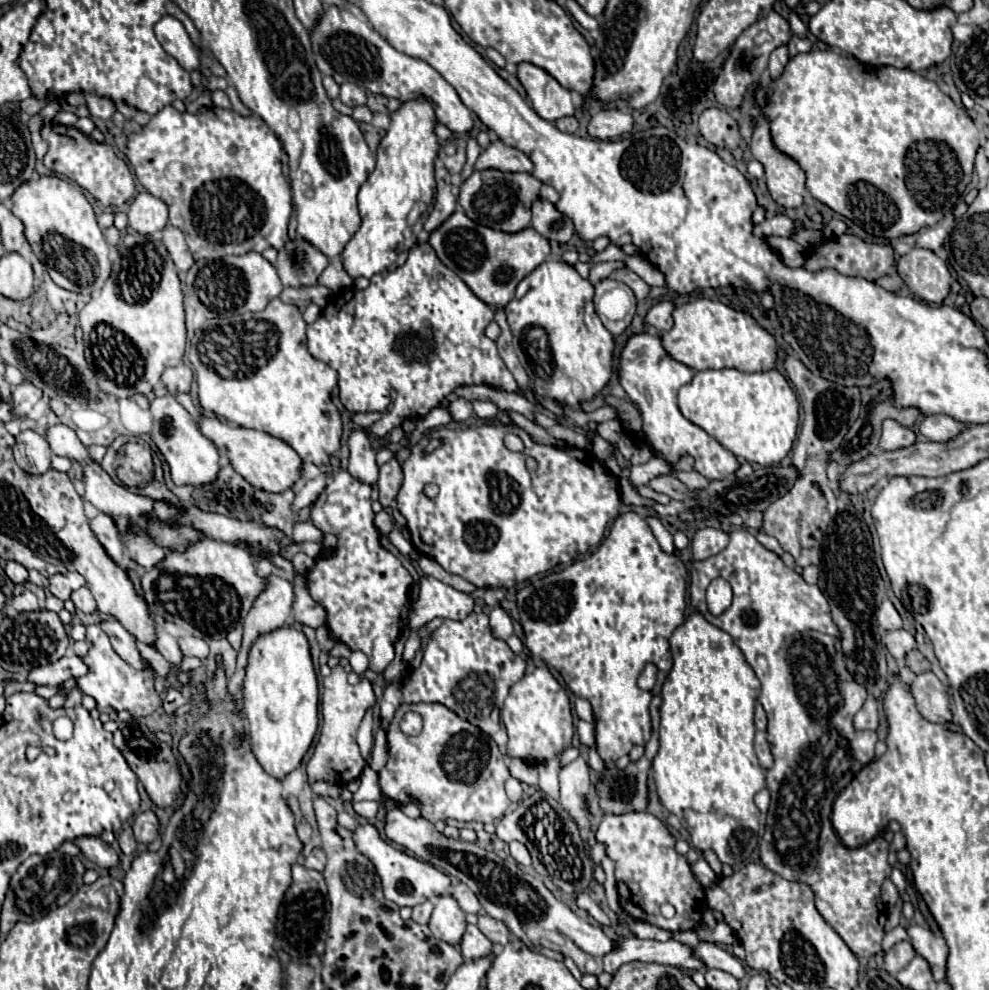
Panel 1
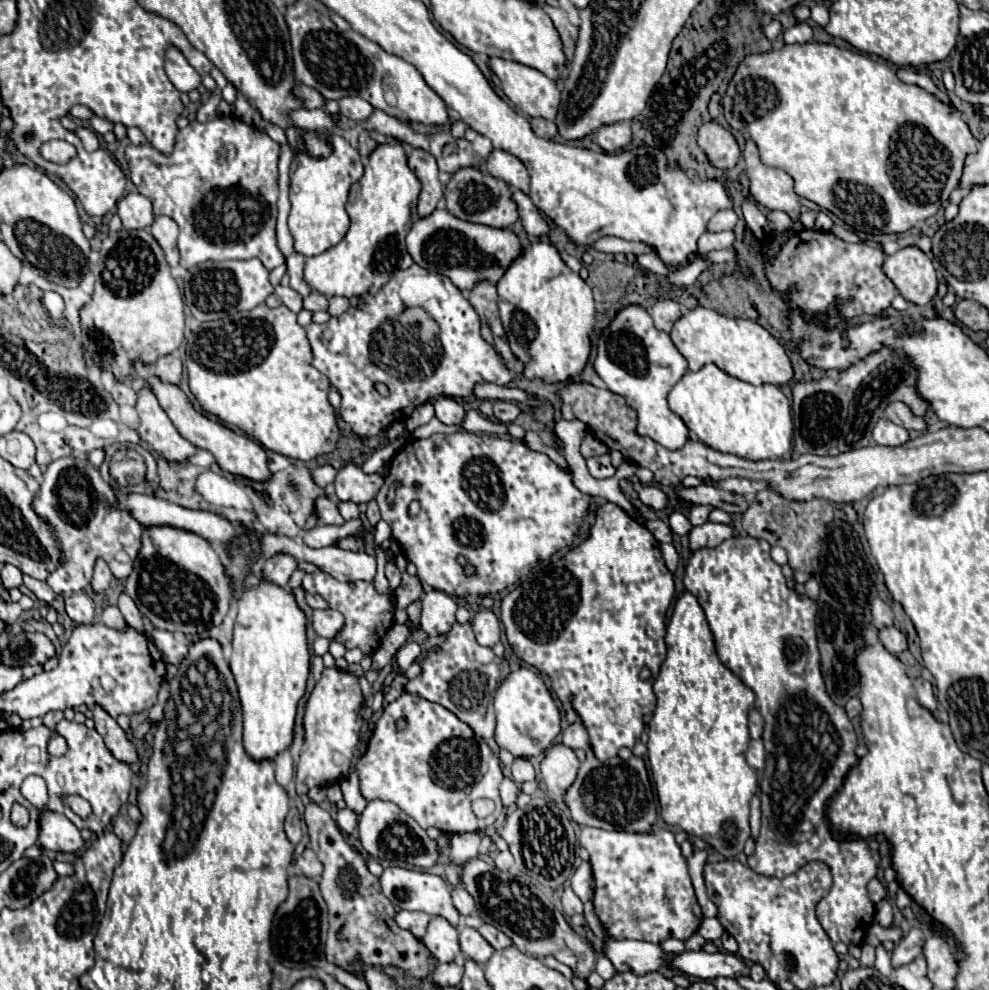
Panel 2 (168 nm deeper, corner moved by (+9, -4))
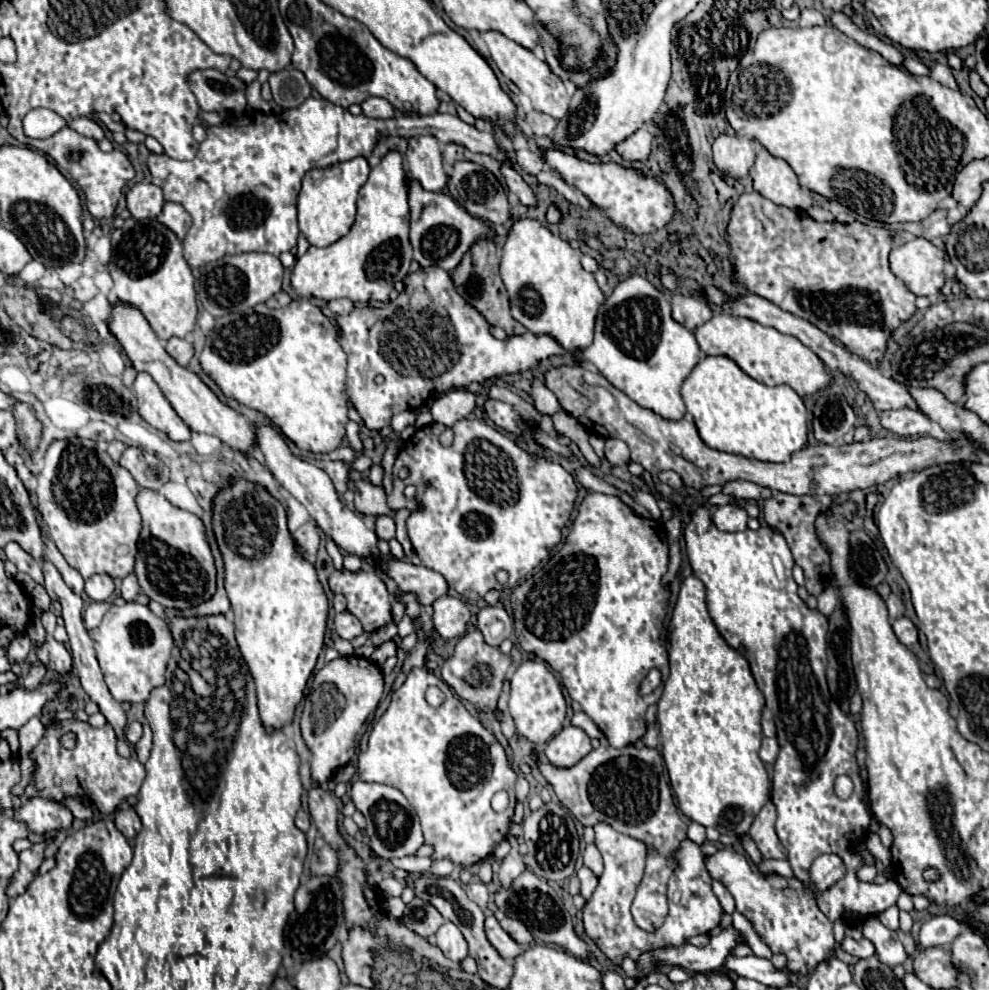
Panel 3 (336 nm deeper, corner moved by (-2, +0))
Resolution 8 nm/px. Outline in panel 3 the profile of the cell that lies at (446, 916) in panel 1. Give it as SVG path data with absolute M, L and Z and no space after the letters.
M445 921L437 931L437 947L455 963L463 961L467 957L467 941L459 927L451 921Z

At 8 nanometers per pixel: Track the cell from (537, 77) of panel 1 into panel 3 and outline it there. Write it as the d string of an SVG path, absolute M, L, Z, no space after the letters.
M497 31L481 33L481 37L485 39L485 43L489 47L489 53L491 53L491 59L495 61L495 65L499 67L499 71L507 79L511 79L519 87L519 91L523 95L527 95L531 99L531 103L533 103L533 107L537 111L543 111L543 113L547 113L547 115L551 115L555 119L561 119L567 113L567 109L569 109L569 93L567 93L563 81L555 73L551 73L551 69L549 69L547 63L543 63L529 49L521 47L519 43L507 39L505 35L501 35Z

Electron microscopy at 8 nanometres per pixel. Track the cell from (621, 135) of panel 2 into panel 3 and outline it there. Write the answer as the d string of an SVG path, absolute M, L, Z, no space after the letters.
M637 129L625 141L615 145L615 151L629 161L643 161L651 153L651 133L647 129Z

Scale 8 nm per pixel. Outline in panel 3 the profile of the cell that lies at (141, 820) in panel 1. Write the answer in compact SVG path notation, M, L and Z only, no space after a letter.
M121 805L119 811L113 815L113 819L115 819L115 825L119 827L119 831L121 831L129 841L133 841L135 835L141 831L141 819L139 819L139 815L135 813L135 809L129 807L129 805Z

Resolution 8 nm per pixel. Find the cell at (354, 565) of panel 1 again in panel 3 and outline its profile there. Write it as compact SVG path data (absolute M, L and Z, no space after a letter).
M333 571L329 587L347 599L347 611L361 621L365 633L373 633L393 621L389 593L381 575Z

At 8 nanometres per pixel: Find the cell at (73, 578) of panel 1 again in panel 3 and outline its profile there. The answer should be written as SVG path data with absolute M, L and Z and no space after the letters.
M67 439L51 443L45 453L45 465L37 479L39 481L35 497L39 513L47 525L47 533L65 557L65 561L73 569L77 569L83 579L89 579L95 573L107 573L113 579L123 579L135 571L137 541L141 533L141 515L135 503L139 487L131 473L107 455L103 445L89 439Z

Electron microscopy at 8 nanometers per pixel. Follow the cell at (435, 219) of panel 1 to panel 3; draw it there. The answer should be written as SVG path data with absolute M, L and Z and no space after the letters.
M431 135L411 137L405 159L411 169L411 177L421 183L425 191L441 191L447 185L447 173L443 169L443 155L439 141Z

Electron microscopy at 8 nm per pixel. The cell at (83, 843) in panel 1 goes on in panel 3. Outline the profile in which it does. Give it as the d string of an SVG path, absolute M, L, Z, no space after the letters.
M29 799L19 811L11 811L11 817L27 823L33 833L55 833L69 829L73 825L73 813L57 801L47 799Z

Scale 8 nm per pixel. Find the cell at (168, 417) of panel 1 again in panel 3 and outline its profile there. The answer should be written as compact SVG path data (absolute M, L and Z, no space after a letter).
M139 373L135 379L135 395L139 399L139 415L155 429L163 431L171 441L191 441L191 429L169 405L151 375Z

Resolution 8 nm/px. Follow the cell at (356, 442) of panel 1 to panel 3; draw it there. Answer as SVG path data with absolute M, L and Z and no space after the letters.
M359 477L353 483L353 493L355 493L355 509L359 513L363 513L363 515L385 515L385 513L389 513L383 485L373 485L367 479Z

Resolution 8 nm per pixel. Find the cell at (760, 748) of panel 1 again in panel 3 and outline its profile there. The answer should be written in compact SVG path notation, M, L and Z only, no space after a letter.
M763 739L761 743L761 751L759 751L759 757L765 761L765 763L775 763L777 759L777 753L779 753L779 745L777 745L777 739Z

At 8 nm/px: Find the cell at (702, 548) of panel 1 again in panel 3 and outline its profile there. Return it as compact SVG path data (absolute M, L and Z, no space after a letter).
M723 505L717 507L713 515L713 523L721 531L745 531L747 529L747 513L743 509L737 509L735 505Z

